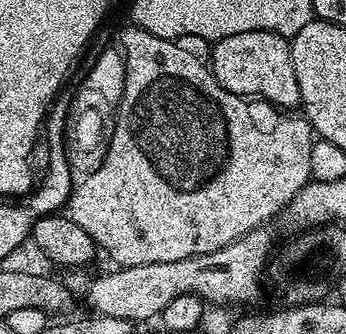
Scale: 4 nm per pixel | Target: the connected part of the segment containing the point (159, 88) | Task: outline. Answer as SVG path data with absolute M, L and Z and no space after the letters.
M130 27L123 34L118 34L124 61L124 93L120 99L118 113L115 117L115 129L101 167L89 175L87 185L72 188L69 202L69 216L89 239L93 239L100 250L103 249L115 260L116 266L144 265L145 263L177 263L177 259L189 259L196 255L205 255L233 243L249 231L266 226L270 217L284 212L287 204L295 198L311 180L309 171L309 151L313 140L313 130L306 117L298 112L280 111L268 101L248 99L225 91L221 83L212 75L208 62L186 49L186 44L178 40L167 41L164 37L153 35L138 27Z

